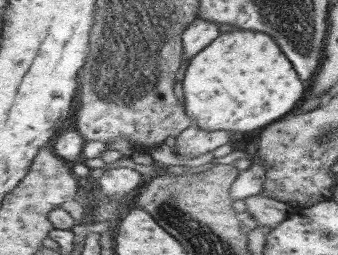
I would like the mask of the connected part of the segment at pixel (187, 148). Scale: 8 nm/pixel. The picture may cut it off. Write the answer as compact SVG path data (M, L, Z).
M194 125L175 138L173 152L184 157L194 158L228 144L232 134L233 132L229 130L208 131Z

